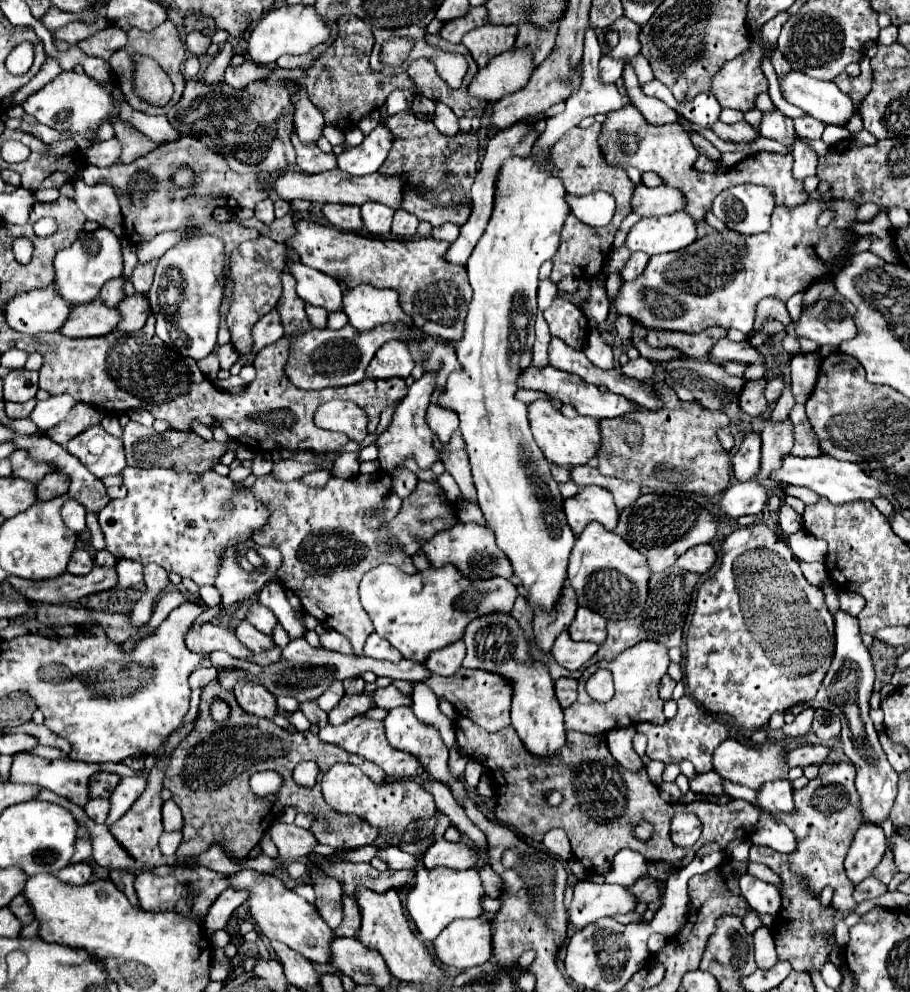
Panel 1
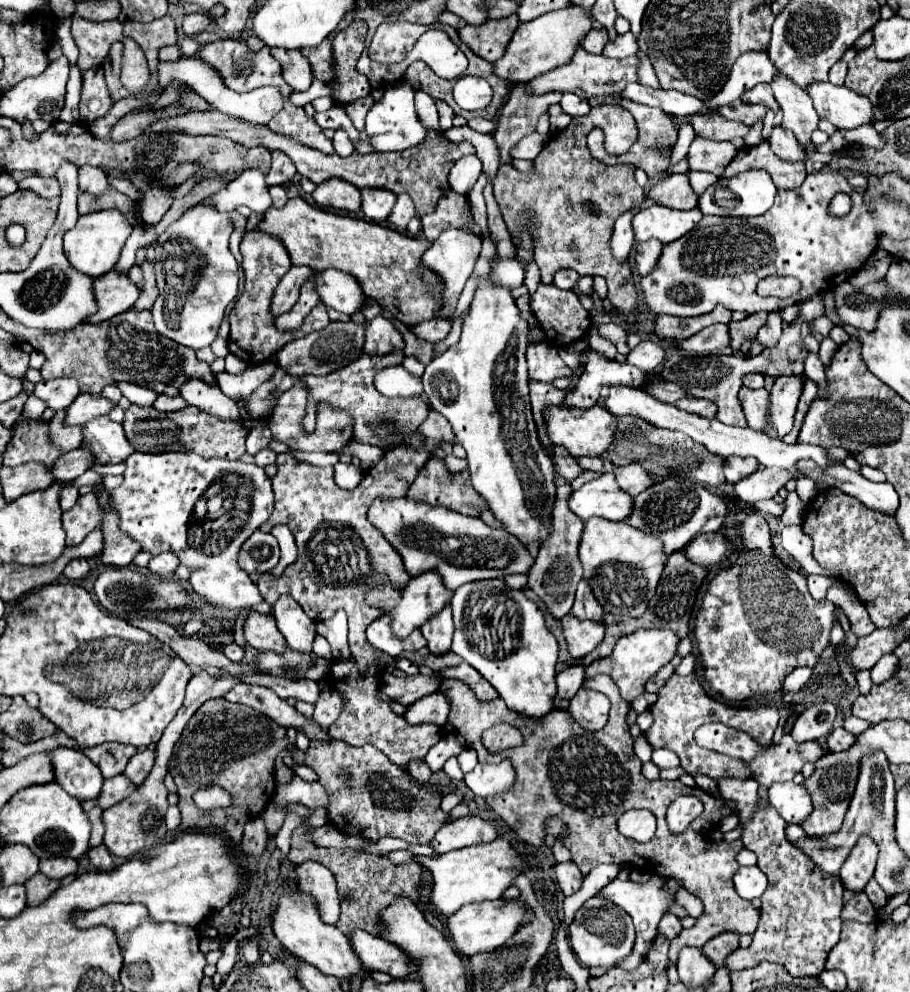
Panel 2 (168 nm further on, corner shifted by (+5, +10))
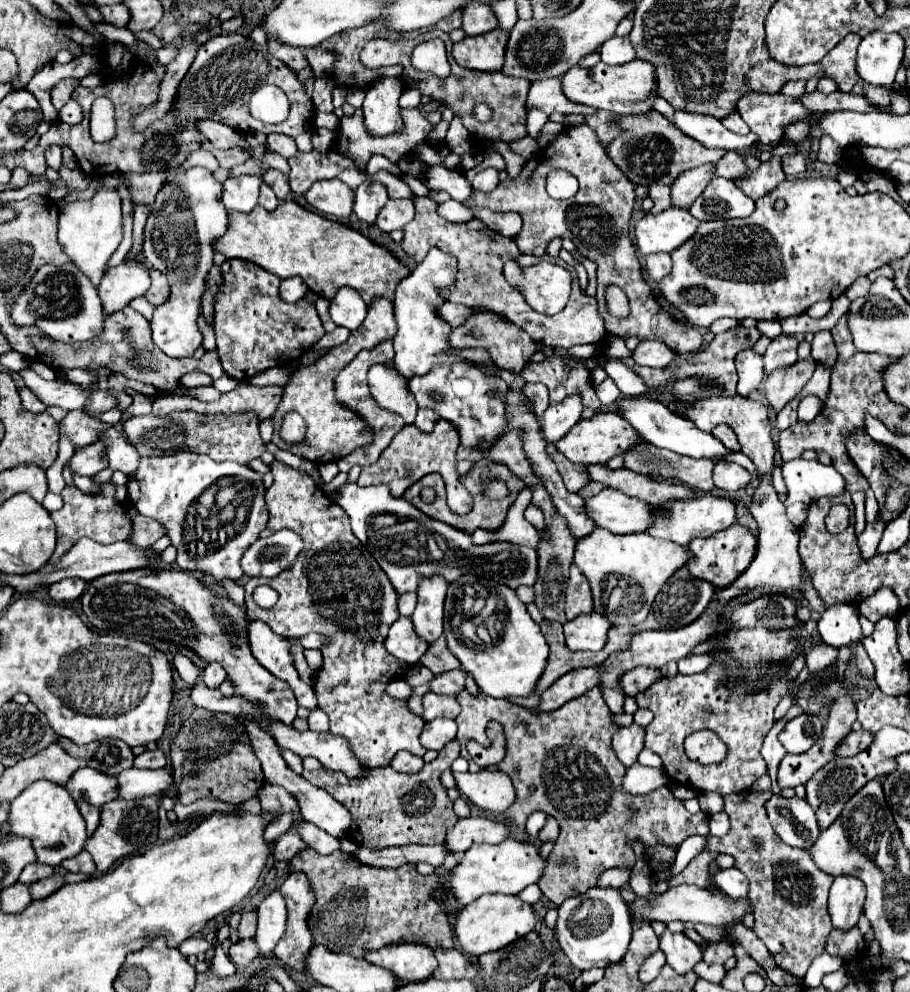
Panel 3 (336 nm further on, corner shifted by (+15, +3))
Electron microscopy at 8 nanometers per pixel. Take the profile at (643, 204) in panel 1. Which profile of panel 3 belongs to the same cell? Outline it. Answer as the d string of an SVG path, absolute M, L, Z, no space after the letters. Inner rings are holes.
M701 165L681 173L671 185L671 207L689 209L693 201L703 193L707 183L713 179L713 165Z

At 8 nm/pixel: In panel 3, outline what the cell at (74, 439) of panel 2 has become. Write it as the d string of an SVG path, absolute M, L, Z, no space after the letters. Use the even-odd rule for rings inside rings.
M71 411L59 423L59 435L69 437L75 447L85 447L97 441L97 431L101 431L101 427L107 425L99 419L89 419L83 411Z

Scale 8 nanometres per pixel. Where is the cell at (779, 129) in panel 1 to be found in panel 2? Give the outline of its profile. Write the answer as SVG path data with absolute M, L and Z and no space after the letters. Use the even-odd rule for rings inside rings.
M781 126L773 128L771 132L771 150L783 158L783 160L791 160L791 162L797 162L797 160L805 160L805 152L803 148L799 148L799 144L795 142L795 134L783 130Z

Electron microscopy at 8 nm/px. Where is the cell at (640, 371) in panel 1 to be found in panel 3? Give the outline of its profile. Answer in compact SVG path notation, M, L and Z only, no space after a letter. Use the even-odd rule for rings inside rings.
M641 341L637 349L633 351L633 361L637 365L647 365L647 367L667 367L673 359L675 353L669 351L663 343L657 341Z

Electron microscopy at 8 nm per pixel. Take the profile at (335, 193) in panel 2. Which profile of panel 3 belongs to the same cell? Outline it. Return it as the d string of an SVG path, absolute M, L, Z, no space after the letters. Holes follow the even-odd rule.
M339 179L315 181L305 193L307 203L321 215L333 219L347 219L353 211L353 189Z

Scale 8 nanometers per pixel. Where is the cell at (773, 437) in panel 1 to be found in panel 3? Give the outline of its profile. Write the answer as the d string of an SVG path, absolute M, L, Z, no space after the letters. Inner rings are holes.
M813 357L799 359L793 367L787 367L785 371L773 371L765 379L765 397L775 413L781 413L781 407L785 407L791 399L797 397L797 393L805 387L805 383L811 379L815 371Z

